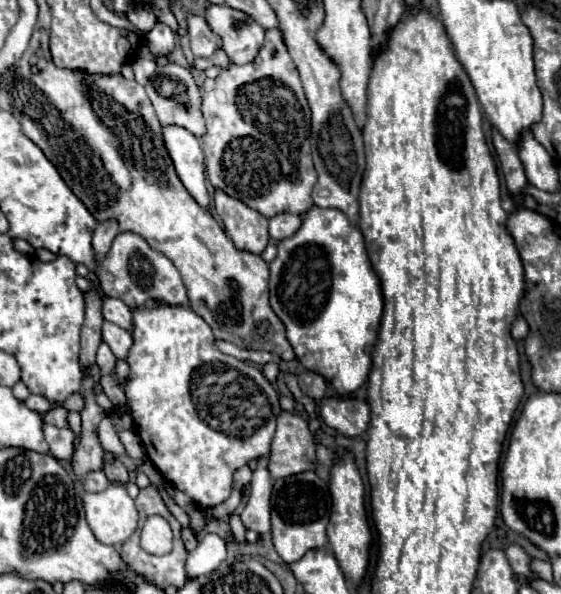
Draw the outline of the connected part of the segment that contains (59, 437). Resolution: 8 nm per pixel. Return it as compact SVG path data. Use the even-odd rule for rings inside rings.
M45 424L43 426L43 434L45 434L45 440L49 444L51 454L57 460L71 462L71 456L73 456L73 440L75 440L73 432L67 430L67 428L57 428L57 426Z

